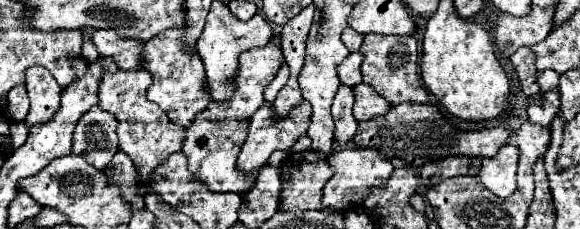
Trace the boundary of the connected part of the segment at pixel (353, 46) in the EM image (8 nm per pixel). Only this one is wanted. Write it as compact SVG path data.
M345 27L343 35L341 35L341 41L345 43L345 47L347 47L349 51L359 51L359 47L361 47L361 43L363 43L363 35L357 33L357 31L353 31L351 27Z

